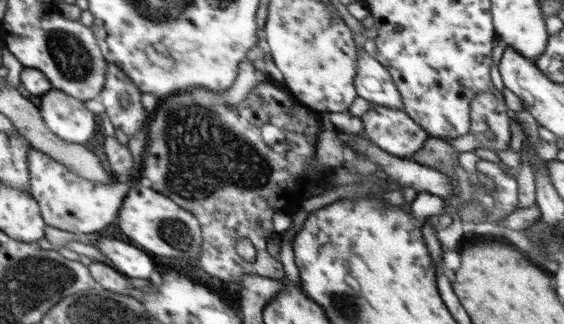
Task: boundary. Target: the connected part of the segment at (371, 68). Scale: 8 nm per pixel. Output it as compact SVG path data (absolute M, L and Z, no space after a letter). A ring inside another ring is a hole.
M366 52L357 55L354 86L357 96L371 104L403 110L401 93L398 92L390 73Z

